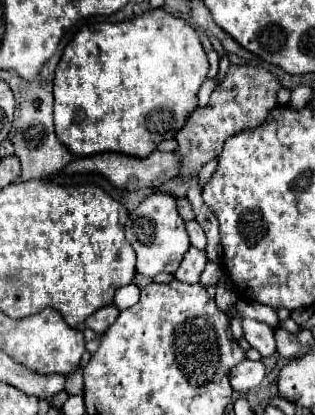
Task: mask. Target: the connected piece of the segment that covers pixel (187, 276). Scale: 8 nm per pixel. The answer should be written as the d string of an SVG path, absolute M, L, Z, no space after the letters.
M190 247L178 267L178 271L174 273L174 277L178 281L184 281L184 283L198 283L204 267L208 263L208 255L206 251L200 251L196 247Z

